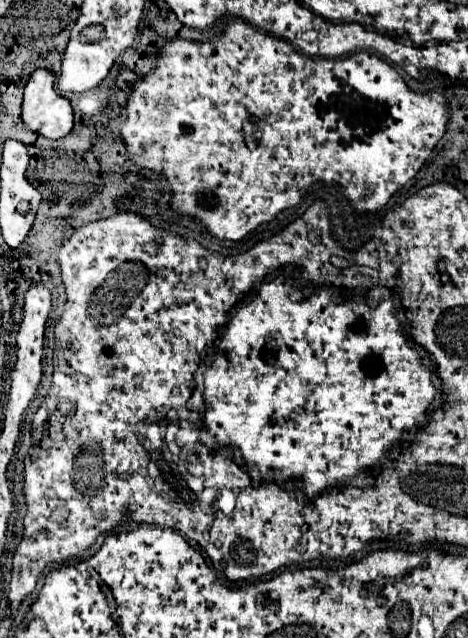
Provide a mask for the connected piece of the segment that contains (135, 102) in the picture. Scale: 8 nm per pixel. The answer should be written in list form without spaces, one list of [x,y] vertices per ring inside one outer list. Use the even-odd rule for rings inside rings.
[[[242,20],[228,22],[224,34],[216,40],[204,40],[204,42],[188,42],[188,40],[174,40],[162,48],[162,56],[156,64],[156,68],[142,80],[132,86],[128,104],[126,104],[128,120],[122,126],[122,138],[128,144],[128,152],[132,162],[136,162],[142,168],[160,170],[172,186],[172,208],[180,214],[190,214],[198,218],[214,236],[226,238],[226,240],[242,240],[248,232],[258,228],[262,222],[270,222],[278,212],[297,205],[302,196],[311,190],[311,186],[317,182],[336,182],[343,194],[350,200],[351,207],[359,214],[376,212],[380,210],[390,196],[400,190],[414,174],[422,168],[426,158],[430,156],[436,142],[442,138],[448,122],[446,102],[442,94],[430,92],[430,94],[416,94],[412,92],[402,76],[384,60],[380,60],[374,52],[359,50],[356,54],[350,54],[346,58],[304,58],[298,52],[292,52],[290,44],[280,38],[270,38],[268,34],[254,30],[250,24]],[[248,116],[256,118],[256,140],[258,148],[250,150],[246,146],[246,134],[244,134],[244,122]]]

